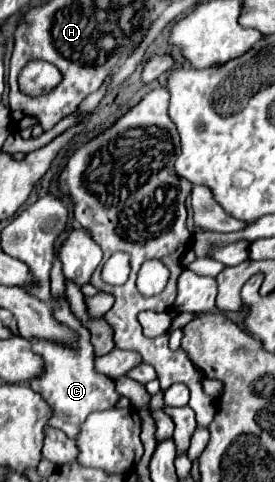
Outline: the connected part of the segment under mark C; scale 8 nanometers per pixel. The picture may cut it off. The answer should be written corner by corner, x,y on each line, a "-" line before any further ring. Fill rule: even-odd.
57,300
53,302
53,316
67,324
69,328
79,332
79,352
75,354
73,348
59,346
55,342
41,342
41,340
31,340
33,342
33,350
37,354
41,354
43,362
45,362
45,374
41,378
35,378
29,382
29,386
39,392
45,402
53,408
53,416
49,420
49,424
61,432
65,432
69,438
77,438
81,424
85,422
85,418
95,412
95,410
109,410
119,402
119,394
115,390
115,380
111,380
105,374
99,374
95,370
95,352
93,346
89,342
89,330
81,326
81,322
71,314
71,308
67,306
67,300

